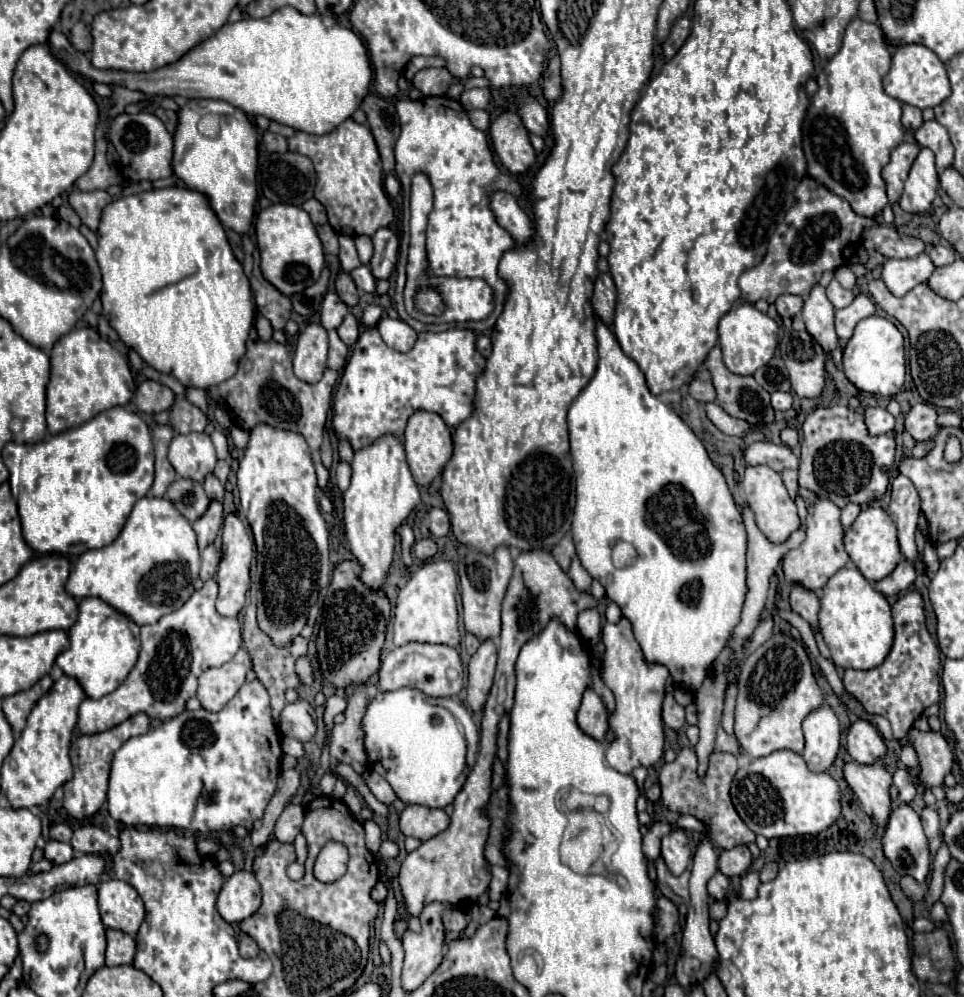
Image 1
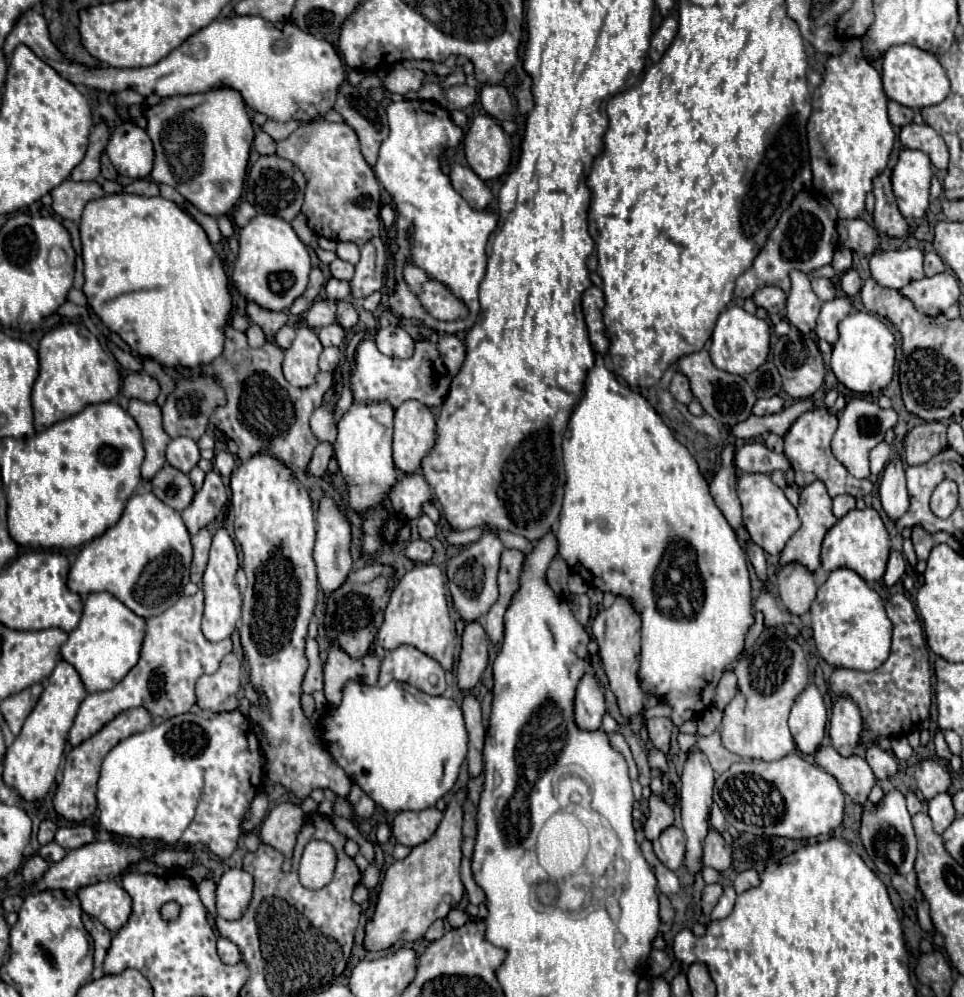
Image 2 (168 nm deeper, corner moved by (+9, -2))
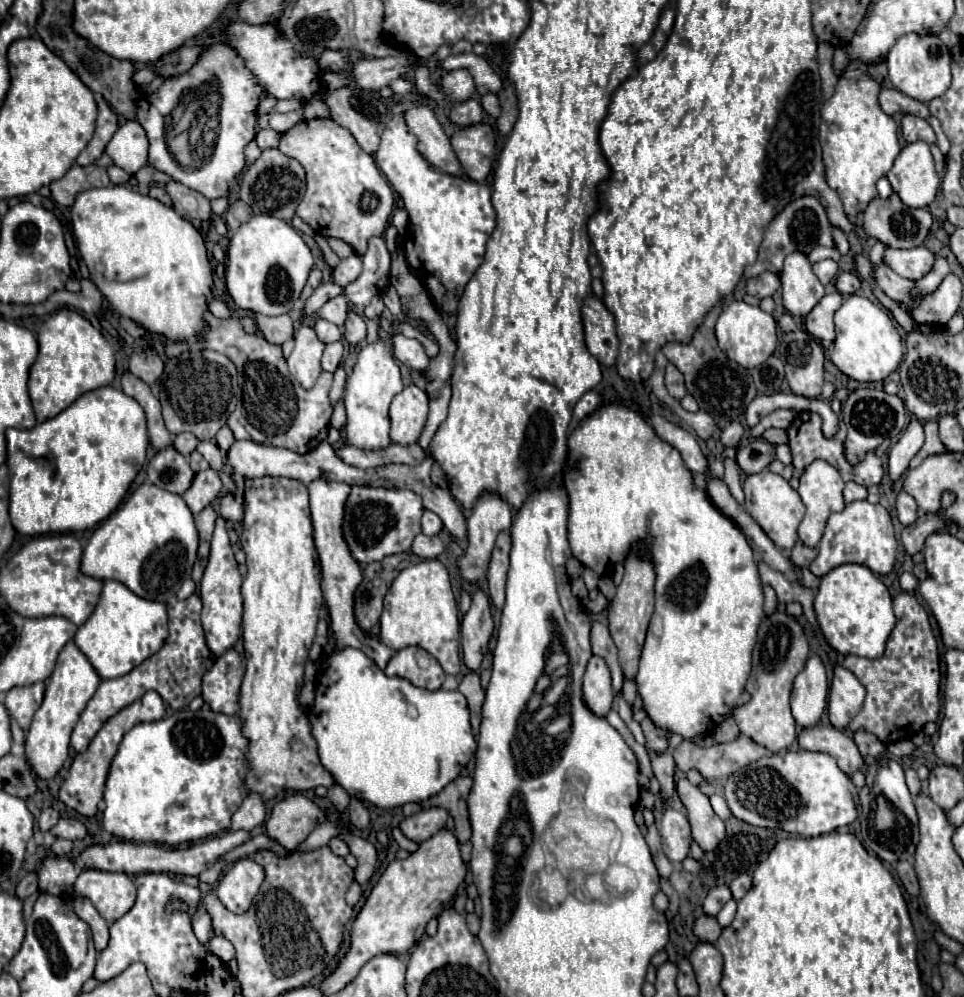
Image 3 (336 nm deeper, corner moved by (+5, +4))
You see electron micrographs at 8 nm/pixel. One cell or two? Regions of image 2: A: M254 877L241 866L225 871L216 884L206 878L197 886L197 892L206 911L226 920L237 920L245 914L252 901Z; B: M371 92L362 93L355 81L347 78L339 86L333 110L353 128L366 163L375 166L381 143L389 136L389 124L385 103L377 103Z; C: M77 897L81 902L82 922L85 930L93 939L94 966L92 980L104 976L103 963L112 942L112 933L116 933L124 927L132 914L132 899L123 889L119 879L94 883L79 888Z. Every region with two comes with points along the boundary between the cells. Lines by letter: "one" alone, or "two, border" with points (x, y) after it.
A: two, border (216, 884), (215, 899), (215, 914)
B: one
C: two, border (83, 913), (98, 919), (112, 932)

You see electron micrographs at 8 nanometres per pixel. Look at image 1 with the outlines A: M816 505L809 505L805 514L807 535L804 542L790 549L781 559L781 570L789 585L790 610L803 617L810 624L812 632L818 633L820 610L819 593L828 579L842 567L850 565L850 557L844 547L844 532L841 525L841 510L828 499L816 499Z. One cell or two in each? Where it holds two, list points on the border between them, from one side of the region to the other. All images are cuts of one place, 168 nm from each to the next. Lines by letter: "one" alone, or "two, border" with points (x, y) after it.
A: two, border (789, 585), (791, 583), (800, 584), (804, 588), (815, 591), (818, 594)

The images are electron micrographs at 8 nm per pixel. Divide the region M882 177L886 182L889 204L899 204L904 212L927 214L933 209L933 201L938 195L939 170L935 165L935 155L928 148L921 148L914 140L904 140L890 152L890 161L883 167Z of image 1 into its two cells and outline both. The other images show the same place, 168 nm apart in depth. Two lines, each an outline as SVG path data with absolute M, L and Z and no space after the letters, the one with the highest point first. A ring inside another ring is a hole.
M904 140L890 152L890 161L883 167L882 177L886 182L889 204L897 204L902 194L913 161L921 147L914 140Z
M921 148L904 181L897 204L904 212L910 214L930 213L933 209L932 202L938 195L938 188L939 170L935 165L934 152L928 148Z

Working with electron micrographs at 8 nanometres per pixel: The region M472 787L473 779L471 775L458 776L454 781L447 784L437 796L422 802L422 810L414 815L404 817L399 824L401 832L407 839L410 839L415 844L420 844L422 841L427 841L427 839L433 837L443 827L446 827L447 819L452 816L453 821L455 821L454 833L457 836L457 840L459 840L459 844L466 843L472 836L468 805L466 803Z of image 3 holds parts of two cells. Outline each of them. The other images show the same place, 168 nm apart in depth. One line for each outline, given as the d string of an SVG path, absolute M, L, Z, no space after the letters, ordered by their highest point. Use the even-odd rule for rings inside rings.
M471 775L458 776L454 781L447 784L442 791L427 801L422 802L423 808L437 806L445 808L450 813L454 825L454 833L459 840L459 844L466 843L472 836L472 828L469 820L467 798L473 787Z
M429 806L423 808L414 815L404 817L400 821L399 827L403 835L415 844L427 841L435 833L446 827L450 813L445 808Z

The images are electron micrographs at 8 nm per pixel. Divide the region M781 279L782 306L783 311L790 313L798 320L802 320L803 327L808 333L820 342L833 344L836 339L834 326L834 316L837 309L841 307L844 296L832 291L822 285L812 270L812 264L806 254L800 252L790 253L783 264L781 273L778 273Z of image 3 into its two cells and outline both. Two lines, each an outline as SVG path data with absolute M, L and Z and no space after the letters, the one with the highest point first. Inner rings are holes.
M790 253L778 275L781 279L782 309L798 320L807 318L828 293L828 288L813 273L812 264L806 254Z
M832 291L828 292L817 306L811 310L807 318L802 320L803 327L808 333L813 334L813 337L820 342L827 342L833 344L836 339L836 332L834 326L834 316L837 309L841 307L844 296L842 294Z

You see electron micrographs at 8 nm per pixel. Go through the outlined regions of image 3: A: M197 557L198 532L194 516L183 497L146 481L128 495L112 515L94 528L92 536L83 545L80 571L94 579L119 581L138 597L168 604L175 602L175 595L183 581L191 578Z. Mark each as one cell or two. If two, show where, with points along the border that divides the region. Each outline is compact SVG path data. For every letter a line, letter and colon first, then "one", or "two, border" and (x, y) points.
A: one

